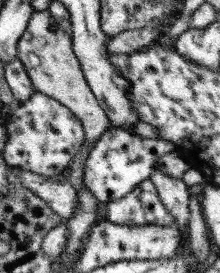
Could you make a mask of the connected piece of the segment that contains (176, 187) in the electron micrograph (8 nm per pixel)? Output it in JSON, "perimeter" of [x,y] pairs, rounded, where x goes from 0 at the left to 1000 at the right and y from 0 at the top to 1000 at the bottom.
{"perimeter":[[[695,608],[677,656],[714,696],[727,740],[786,799],[791,832],[823,857],[845,853],[859,817],[855,681],[823,656],[750,645],[732,623],[714,623],[714,608]]]}

